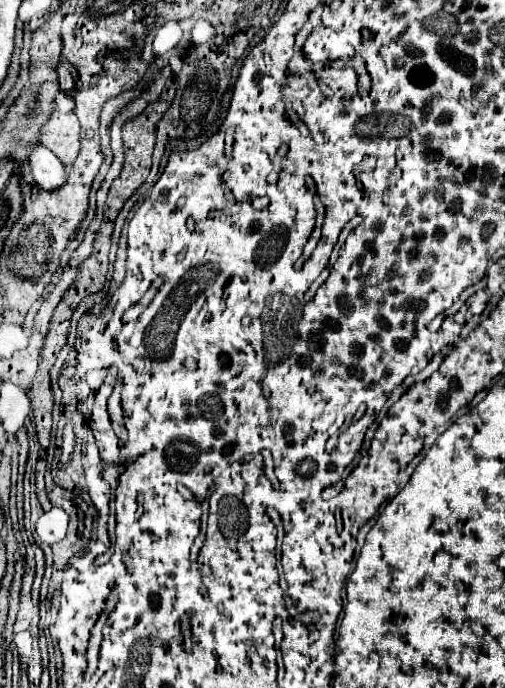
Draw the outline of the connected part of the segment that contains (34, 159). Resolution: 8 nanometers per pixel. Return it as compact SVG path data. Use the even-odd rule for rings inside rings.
M39 145L31 153L29 163L31 163L31 171L33 171L35 181L45 191L59 191L61 187L65 187L65 183L67 183L67 169L45 145Z

